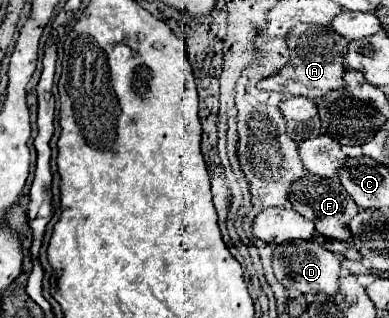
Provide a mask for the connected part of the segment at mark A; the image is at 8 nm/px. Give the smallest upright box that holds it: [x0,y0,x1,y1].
[258,23,348,99]

